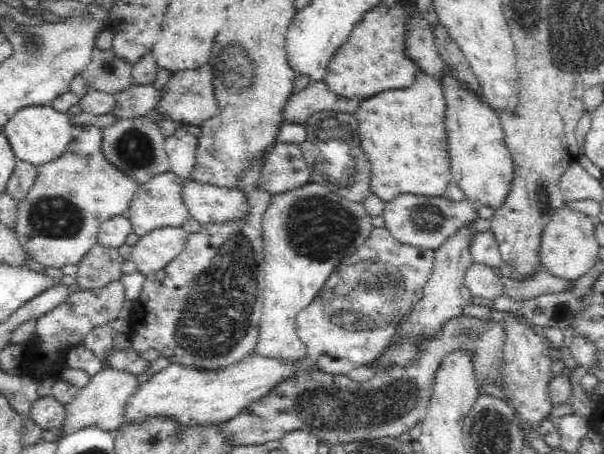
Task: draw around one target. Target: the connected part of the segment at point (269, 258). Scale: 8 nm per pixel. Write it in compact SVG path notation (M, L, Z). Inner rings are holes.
M310 182L275 194L264 212L262 228L265 297L261 308L259 337L253 354L276 360L300 360L307 356L307 348L296 332L297 314L316 298L336 266L364 244L373 229L371 216L363 203L352 202L321 184Z

